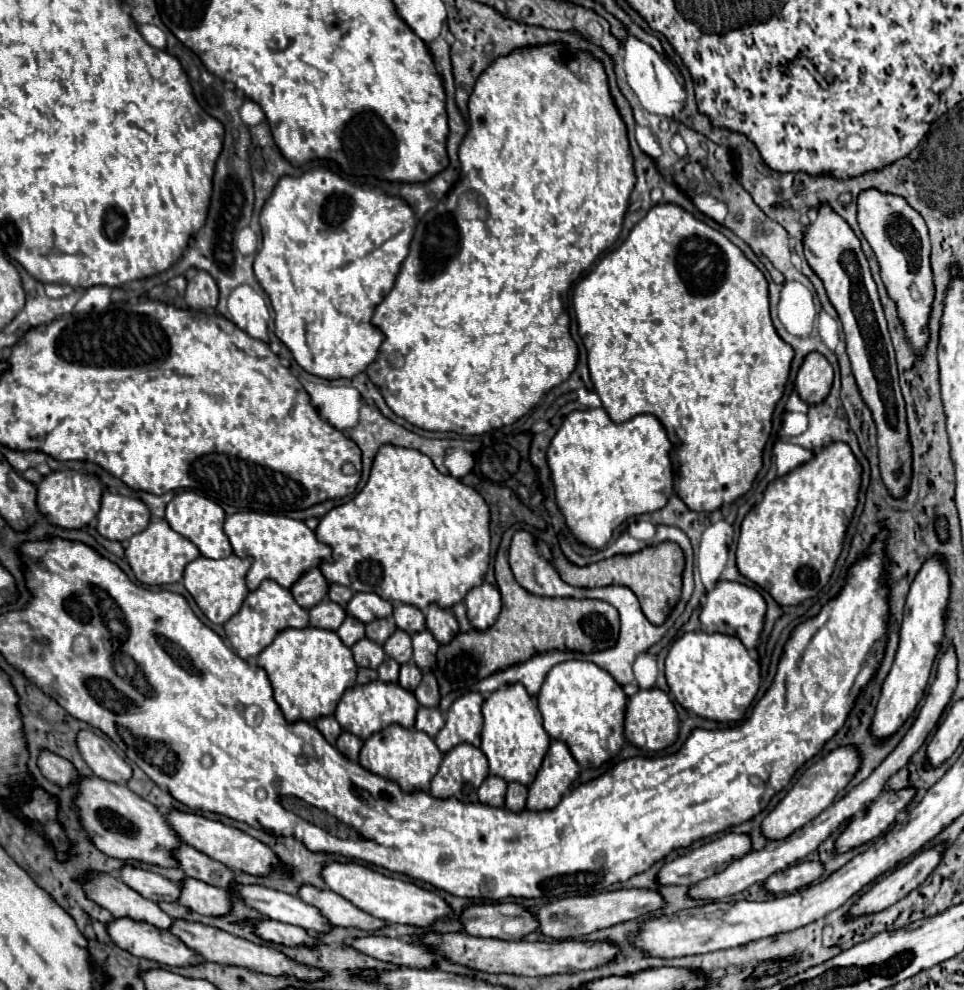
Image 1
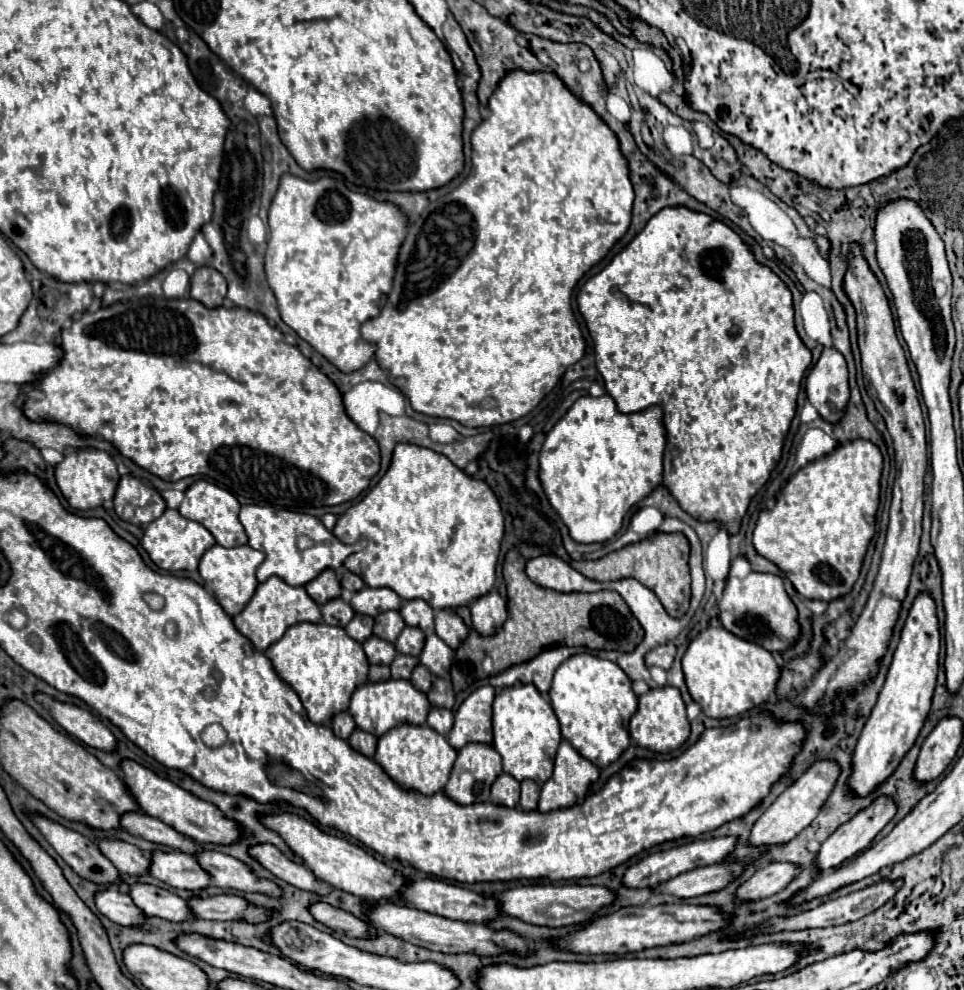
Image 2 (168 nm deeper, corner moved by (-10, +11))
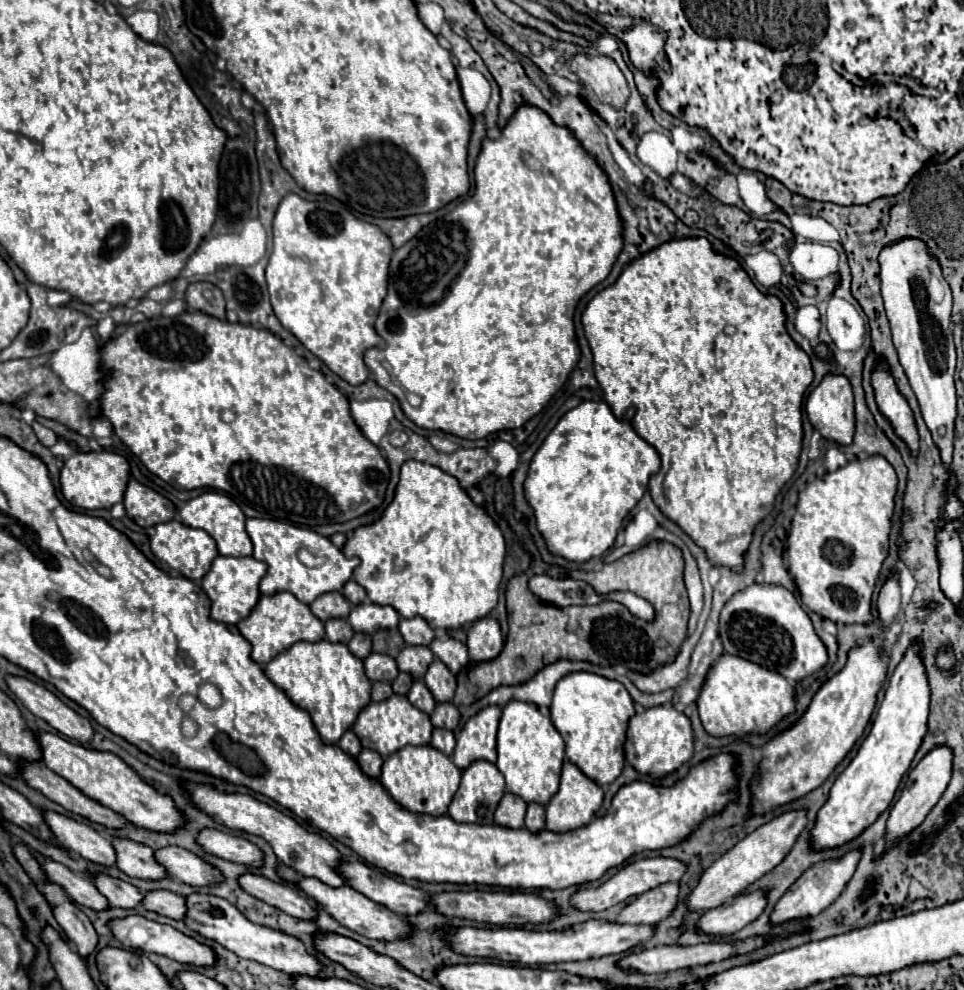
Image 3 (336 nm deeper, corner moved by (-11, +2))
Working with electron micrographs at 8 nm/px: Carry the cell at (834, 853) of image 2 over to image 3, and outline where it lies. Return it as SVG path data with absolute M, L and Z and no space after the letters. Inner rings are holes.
M862 848L850 850L846 852L842 858L832 858L832 860L824 860L818 864L812 864L790 888L788 892L778 900L774 912L772 912L772 922L784 922L784 920L794 920L794 918L806 918L806 916L816 916L818 912L822 912L826 906L830 906L840 892L844 890L844 886L848 884L848 880L852 878L858 862L862 856Z

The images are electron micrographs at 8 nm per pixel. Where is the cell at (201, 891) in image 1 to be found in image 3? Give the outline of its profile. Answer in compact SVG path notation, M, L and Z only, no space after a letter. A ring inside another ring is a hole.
M114 838L112 840L114 848L116 848L116 866L132 876L132 878L142 878L142 880L164 880L170 878L166 876L166 868L162 868L162 864L158 864L158 860L154 860L154 850L132 842L132 840L124 840L124 838Z

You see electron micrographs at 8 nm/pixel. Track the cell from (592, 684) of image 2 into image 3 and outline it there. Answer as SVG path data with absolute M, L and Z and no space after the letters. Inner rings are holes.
M592 672L566 674L554 690L550 718L566 742L566 758L598 786L616 780L624 768L624 742L628 720L634 716L634 700L618 680Z

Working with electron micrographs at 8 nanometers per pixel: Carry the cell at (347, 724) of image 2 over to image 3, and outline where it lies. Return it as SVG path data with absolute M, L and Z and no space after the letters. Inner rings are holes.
M348 730L348 732L344 732L342 734L342 738L336 742L338 744L338 748L342 748L346 754L350 754L350 756L358 756L358 752L360 752L360 740L358 740L358 736L352 732L352 730Z

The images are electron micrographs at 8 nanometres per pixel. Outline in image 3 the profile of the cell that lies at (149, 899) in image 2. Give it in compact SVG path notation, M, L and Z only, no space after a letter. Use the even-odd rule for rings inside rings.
M98 876L94 880L94 886L108 898L108 902L116 908L136 908L142 904L142 896L144 892L138 890L132 884L126 884L118 878L110 878L110 876Z

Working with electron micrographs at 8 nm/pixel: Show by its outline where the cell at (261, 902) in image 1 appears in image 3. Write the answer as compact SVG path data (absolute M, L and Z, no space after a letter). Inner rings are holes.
M178 846L156 850L156 860L166 868L172 878L178 878L188 886L206 886L210 884L210 880L218 880L210 864L202 864L202 860L198 860L194 852Z

